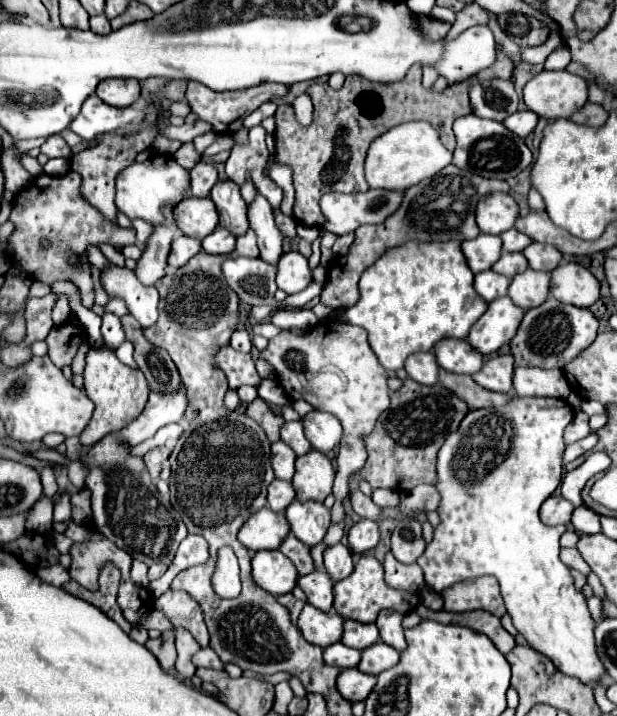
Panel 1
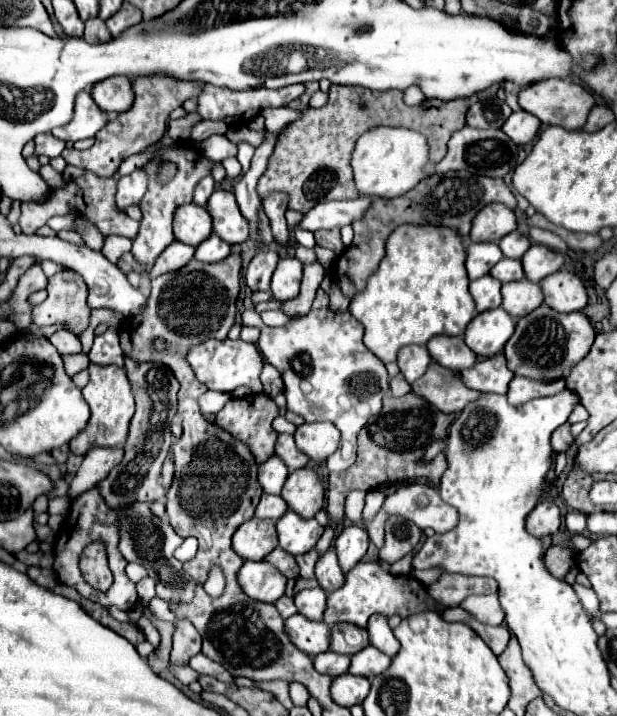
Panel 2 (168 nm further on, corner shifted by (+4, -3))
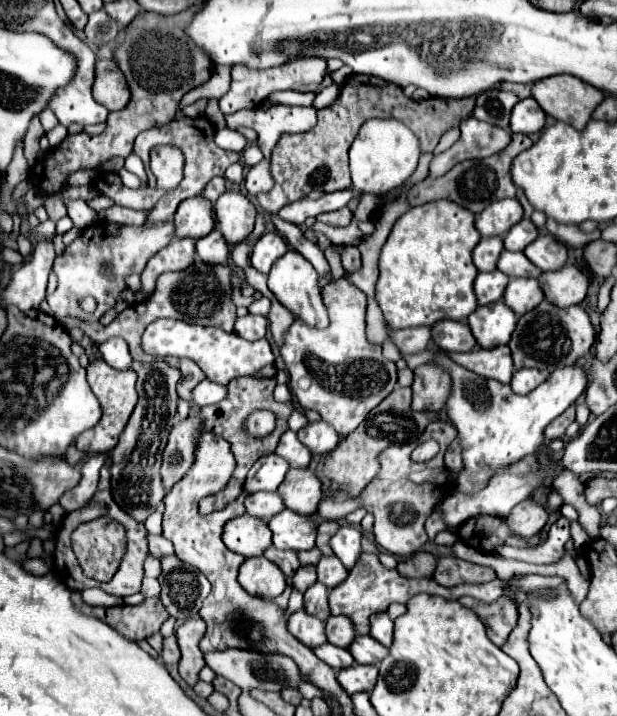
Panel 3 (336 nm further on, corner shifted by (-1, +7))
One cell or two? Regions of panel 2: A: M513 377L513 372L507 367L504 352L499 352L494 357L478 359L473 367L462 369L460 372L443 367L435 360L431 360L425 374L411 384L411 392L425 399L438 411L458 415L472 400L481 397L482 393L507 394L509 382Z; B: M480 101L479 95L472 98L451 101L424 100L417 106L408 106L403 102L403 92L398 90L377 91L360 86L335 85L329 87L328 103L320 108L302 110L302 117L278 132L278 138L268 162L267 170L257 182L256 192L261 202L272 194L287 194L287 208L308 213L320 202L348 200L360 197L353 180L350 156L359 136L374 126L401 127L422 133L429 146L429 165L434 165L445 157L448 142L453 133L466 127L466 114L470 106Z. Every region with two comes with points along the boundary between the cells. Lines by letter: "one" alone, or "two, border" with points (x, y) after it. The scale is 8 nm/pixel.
A: two, border (460, 372), (462, 381), (469, 388), (473, 388), (481, 393)
B: one

